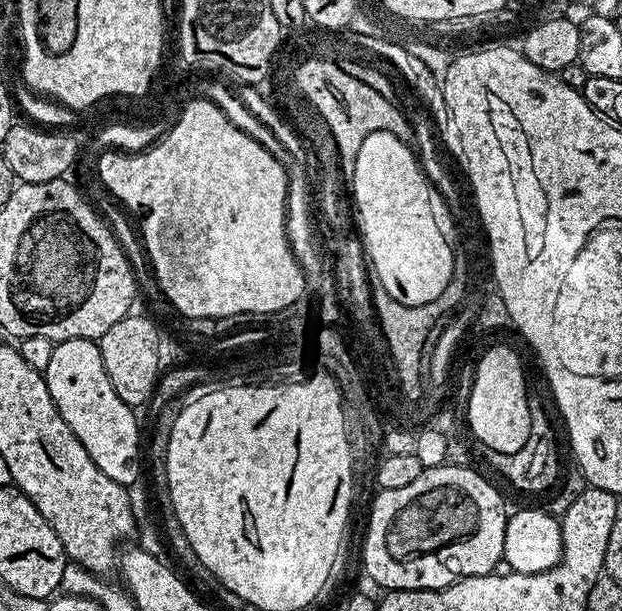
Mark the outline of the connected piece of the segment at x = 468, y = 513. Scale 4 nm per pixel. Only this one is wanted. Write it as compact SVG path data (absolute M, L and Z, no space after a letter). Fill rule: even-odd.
M437 465L431 469L423 469L420 476L411 484L397 491L381 491L377 494L374 506L370 509L370 522L366 525L366 542L362 545L362 565L366 573L378 585L383 585L383 590L395 589L443 589L452 583L456 583L462 577L479 577L495 572L503 564L502 552L504 551L504 531L506 530L506 518L508 508L502 502L498 489L490 481L485 481L474 469L465 469L462 465Z

